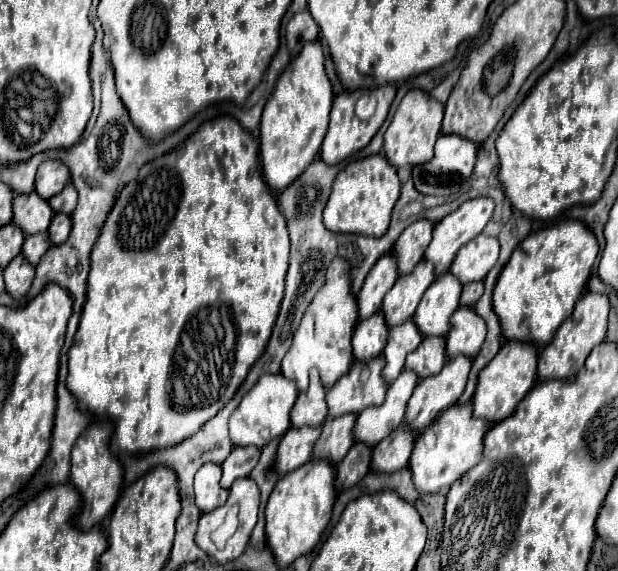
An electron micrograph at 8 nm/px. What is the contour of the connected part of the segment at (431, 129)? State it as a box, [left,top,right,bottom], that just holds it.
[384,90,444,168]

